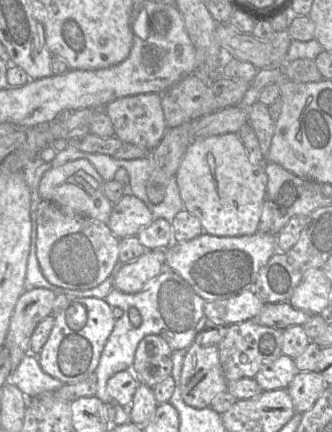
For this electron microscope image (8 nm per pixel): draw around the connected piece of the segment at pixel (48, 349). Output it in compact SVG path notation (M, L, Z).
M87 297L76 298L54 315L54 326L47 342L37 355L42 370L48 375L73 384L86 379L94 373L113 330L116 319L113 308L103 299Z

